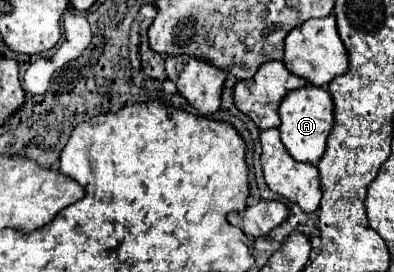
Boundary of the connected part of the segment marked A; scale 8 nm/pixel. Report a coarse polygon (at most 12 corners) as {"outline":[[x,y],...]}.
{"outline":[[313,84],[279,104],[281,140],[317,164],[333,128],[333,100]]}

